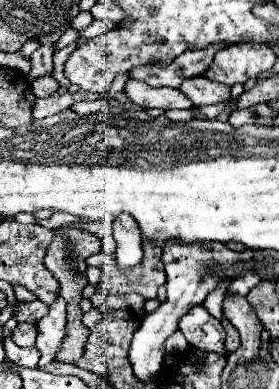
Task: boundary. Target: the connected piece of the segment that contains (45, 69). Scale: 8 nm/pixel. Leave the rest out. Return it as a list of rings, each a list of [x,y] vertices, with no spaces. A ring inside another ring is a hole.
[[[54,44],[41,45],[31,56],[31,69],[29,77],[34,79],[51,75],[53,65]]]

